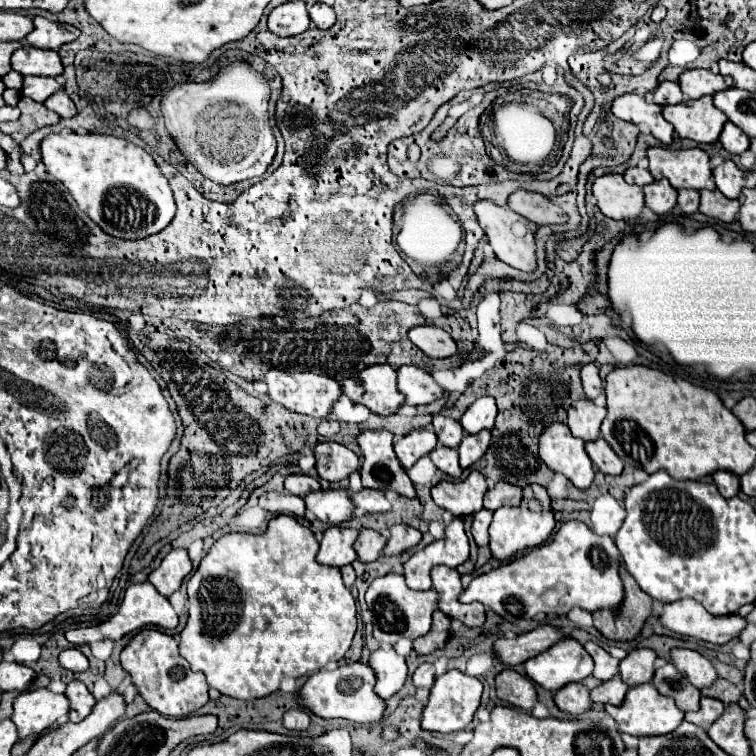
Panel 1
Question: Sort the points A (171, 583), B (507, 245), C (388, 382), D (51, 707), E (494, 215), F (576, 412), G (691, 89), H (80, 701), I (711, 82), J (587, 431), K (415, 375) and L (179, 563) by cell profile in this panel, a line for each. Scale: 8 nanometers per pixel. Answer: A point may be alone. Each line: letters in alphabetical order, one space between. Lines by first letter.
A L
B E
C
D
F J
G I
H
K

